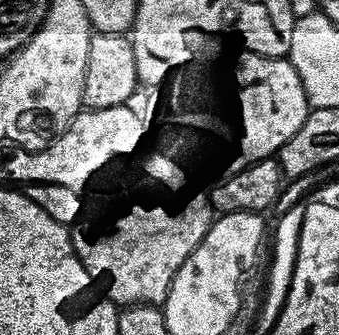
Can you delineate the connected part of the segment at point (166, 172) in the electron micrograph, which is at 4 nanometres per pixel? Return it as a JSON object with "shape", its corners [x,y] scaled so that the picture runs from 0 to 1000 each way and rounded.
{"shape":[[[705,155],[628,194],[602,194],[593,206],[546,203],[493,245],[472,328],[460,337],[460,460],[437,499],[440,522],[466,549],[531,564],[575,540],[625,546],[640,534],[687,528],[726,496],[799,472],[909,352],[914,316],[897,281],[891,236],[858,182],[832,170]]]}

